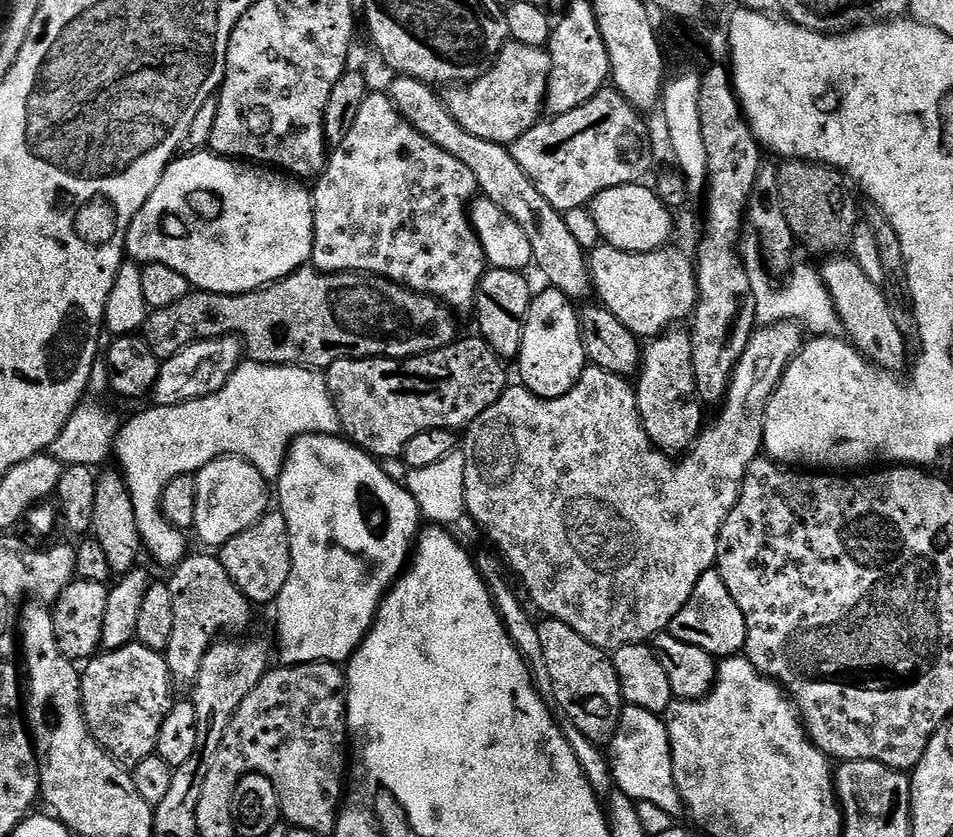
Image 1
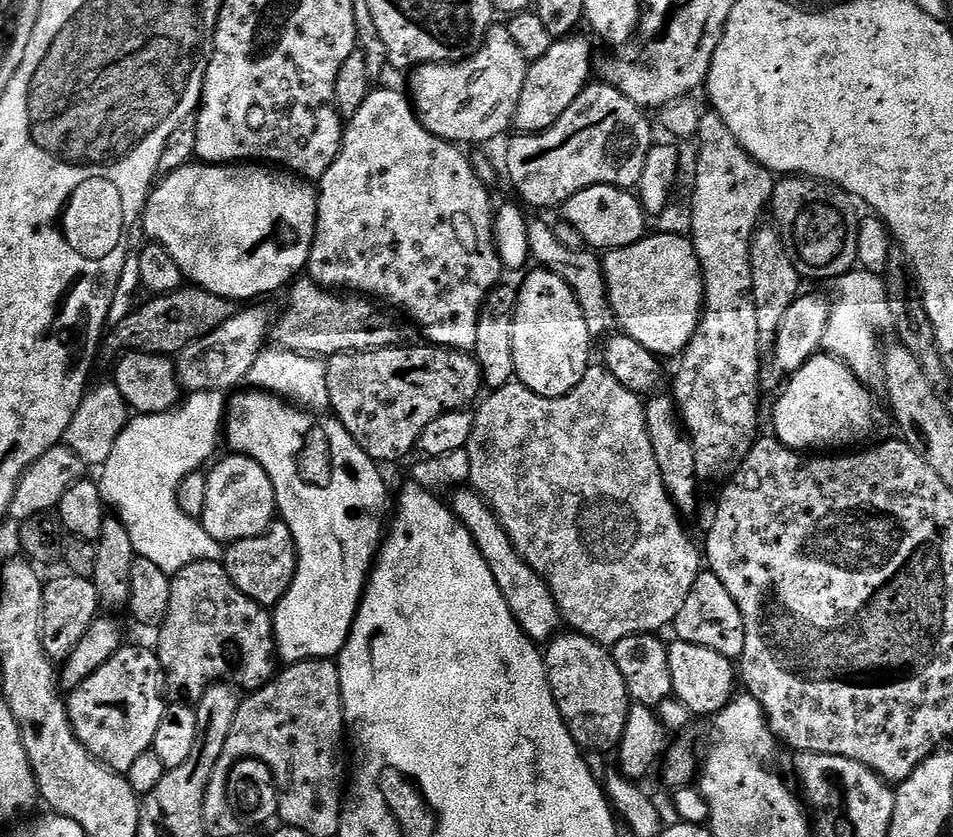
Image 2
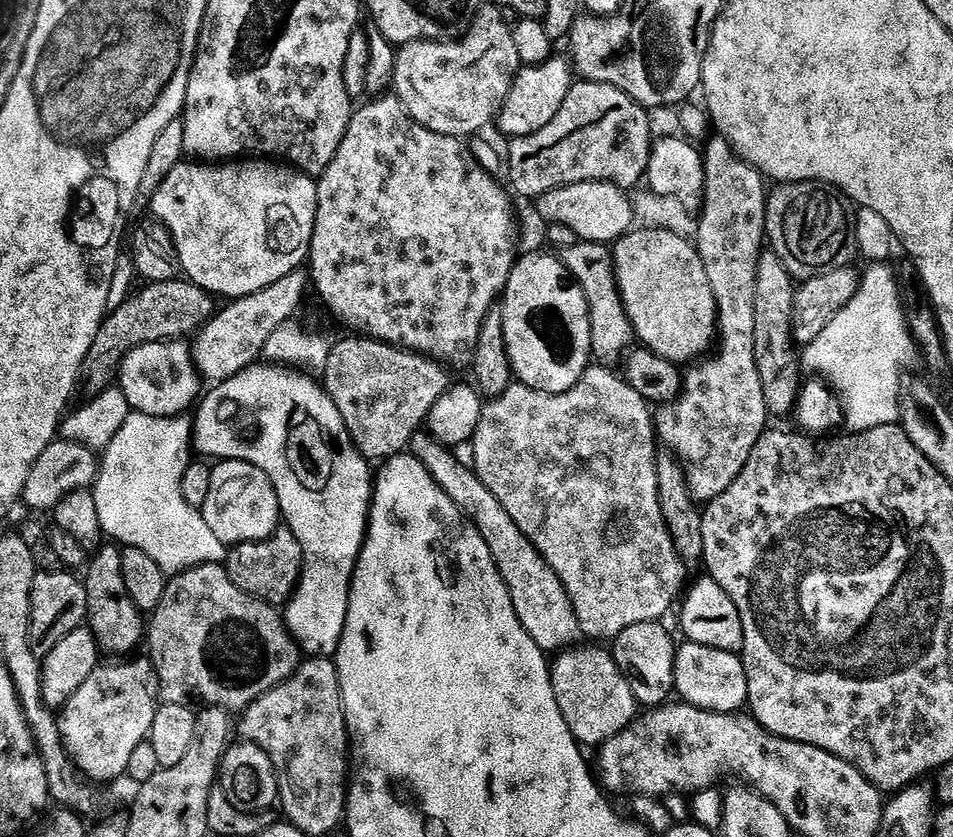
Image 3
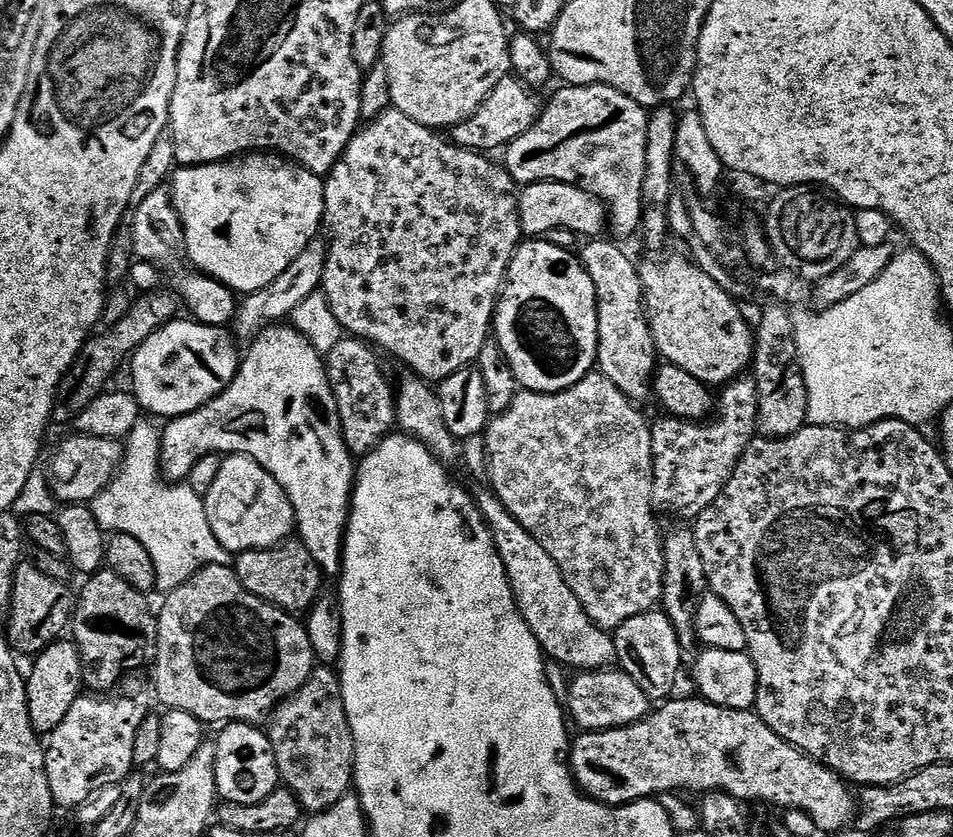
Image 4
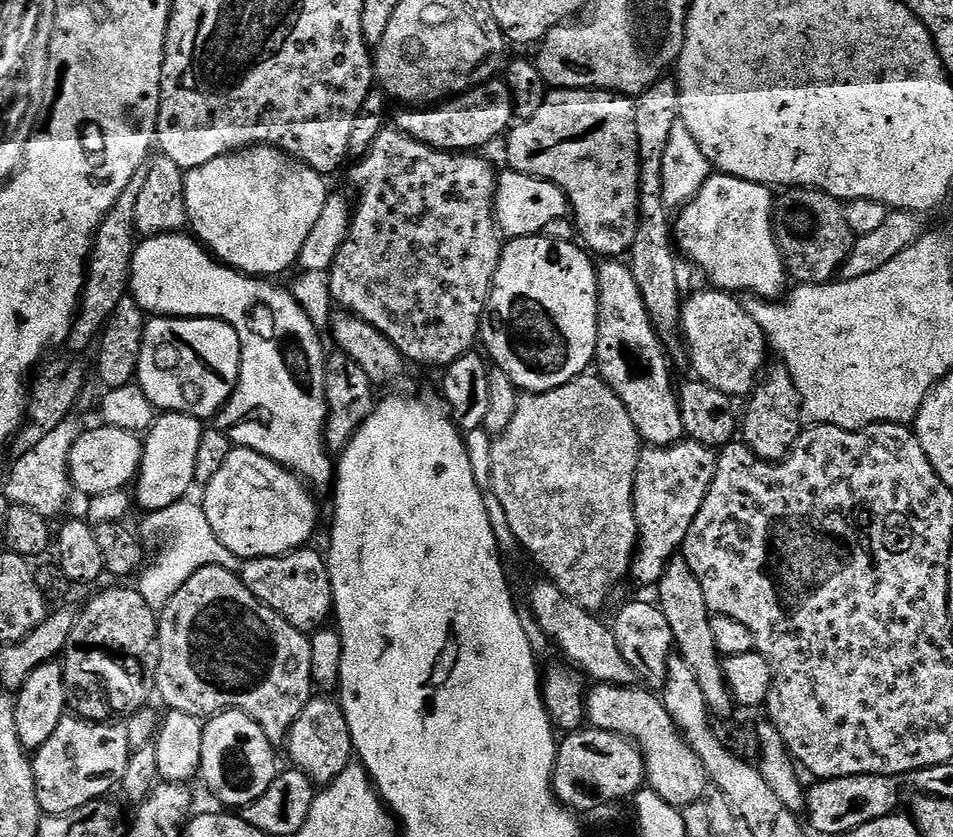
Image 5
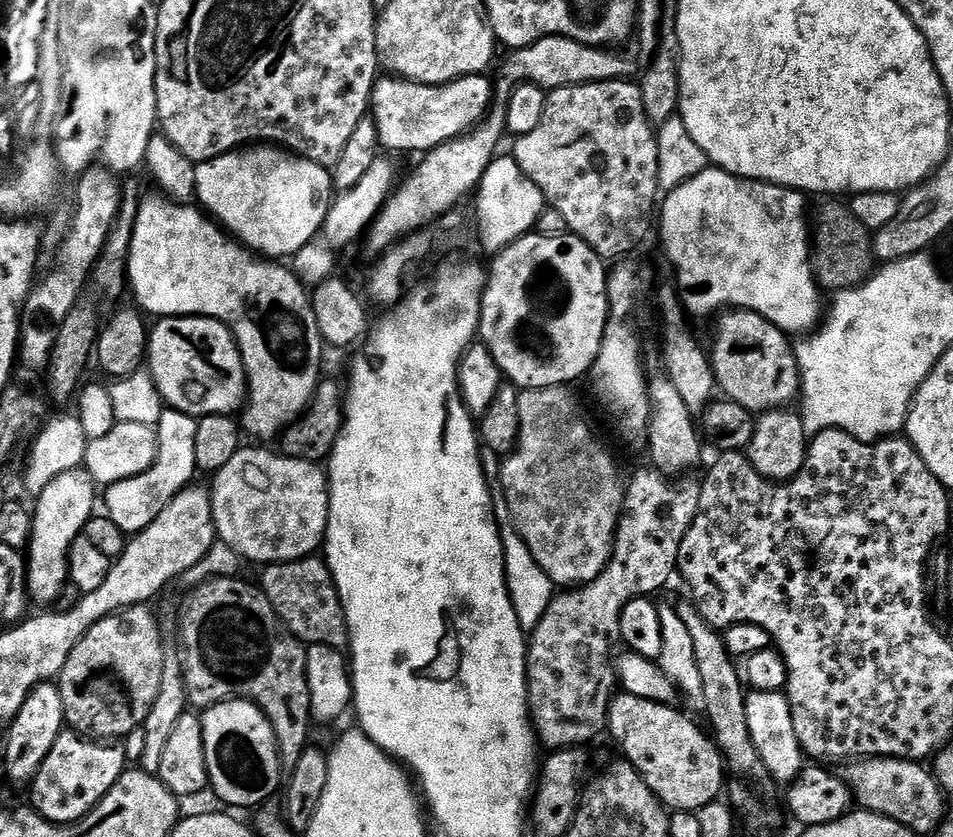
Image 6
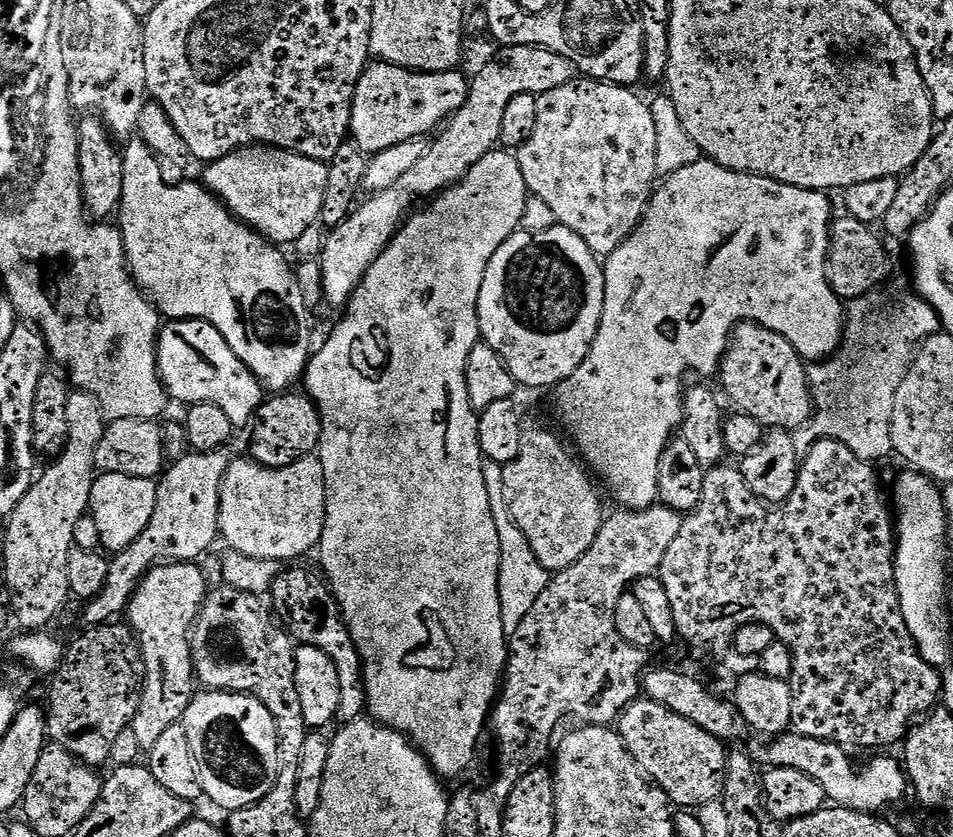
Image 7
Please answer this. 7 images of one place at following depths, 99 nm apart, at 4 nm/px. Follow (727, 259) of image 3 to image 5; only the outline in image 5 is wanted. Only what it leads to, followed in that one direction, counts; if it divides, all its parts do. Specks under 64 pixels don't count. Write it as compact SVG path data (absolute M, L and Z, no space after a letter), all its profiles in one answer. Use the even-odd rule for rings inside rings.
M683 439L669 448L644 446L640 449L640 466L634 486L634 512L640 527L636 555L632 557L631 579L640 584L659 585L672 557L683 549L686 534L706 502L706 494L718 470L717 449Z

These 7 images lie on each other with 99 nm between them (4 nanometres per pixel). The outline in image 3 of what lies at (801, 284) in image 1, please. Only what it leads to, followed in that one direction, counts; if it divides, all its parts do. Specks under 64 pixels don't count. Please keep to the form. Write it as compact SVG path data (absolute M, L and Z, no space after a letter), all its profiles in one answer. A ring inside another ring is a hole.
M873 263L869 272L860 277L860 289L854 298L837 316L814 338L814 342L803 345L802 364L812 371L838 397L842 405L842 420L853 432L865 432L874 426L897 423L902 416L902 391L900 383L904 380L904 367L918 356L917 343L909 328L909 317L904 317L904 304L900 301L900 288L896 276L888 269L887 263Z

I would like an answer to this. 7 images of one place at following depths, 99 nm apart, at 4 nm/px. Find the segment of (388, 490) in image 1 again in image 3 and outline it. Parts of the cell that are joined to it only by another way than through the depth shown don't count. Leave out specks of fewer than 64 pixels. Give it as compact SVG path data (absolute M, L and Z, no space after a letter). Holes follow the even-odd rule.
M257 362L251 368L234 374L234 378L219 381L213 387L216 389L208 397L205 395L195 409L195 412L197 412L196 416L194 415L194 423L192 425L192 443L195 451L198 450L204 455L201 457L211 458L216 462L221 460L241 460L250 466L258 466L258 470L262 470L262 474L266 474L266 478L270 478L274 490L278 494L280 515L283 523L294 534L294 538L298 538L298 546L302 546L302 554L304 555L304 573L300 575L300 584L296 587L296 593L292 595L292 599L288 601L283 609L284 623L287 624L288 631L292 633L292 637L300 645L301 653L307 654L312 658L332 658L336 655L340 639L344 633L348 603L350 602L352 575L364 545L364 538L368 535L368 509L372 506L374 472L373 469L368 469L371 468L369 461L365 460L363 454L354 446L354 442L346 430L346 422L342 422L342 414L338 414L338 406L334 406L334 402L317 381L315 384L310 377L303 376L300 372L303 371L297 370L292 366L281 366L276 362Z

